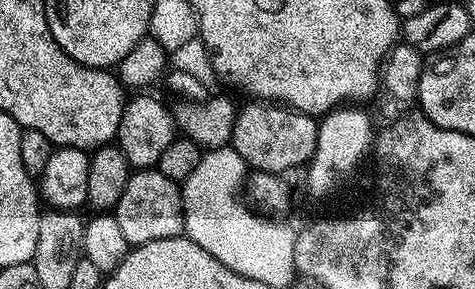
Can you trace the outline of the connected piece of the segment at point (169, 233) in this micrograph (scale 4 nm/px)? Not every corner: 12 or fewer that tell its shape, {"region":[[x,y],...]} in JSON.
{"region":[[137,170],[115,215],[130,246],[182,235],[178,181]]}

